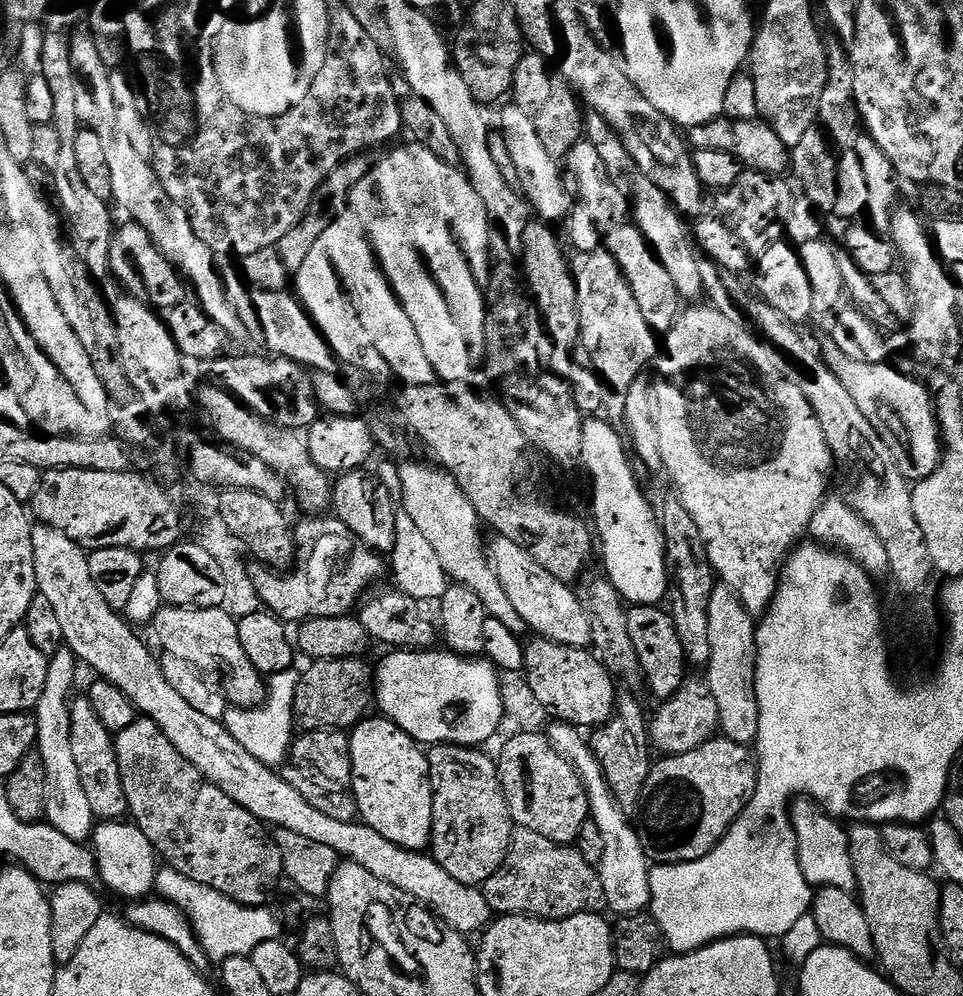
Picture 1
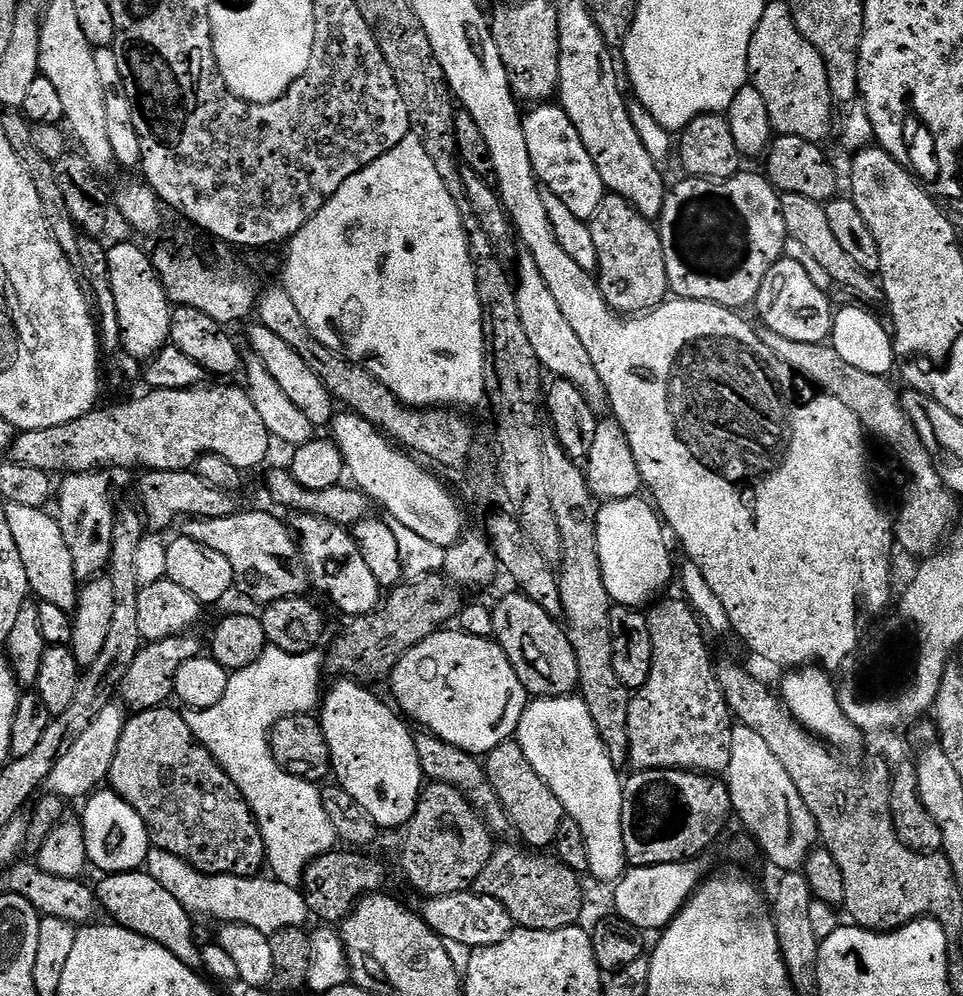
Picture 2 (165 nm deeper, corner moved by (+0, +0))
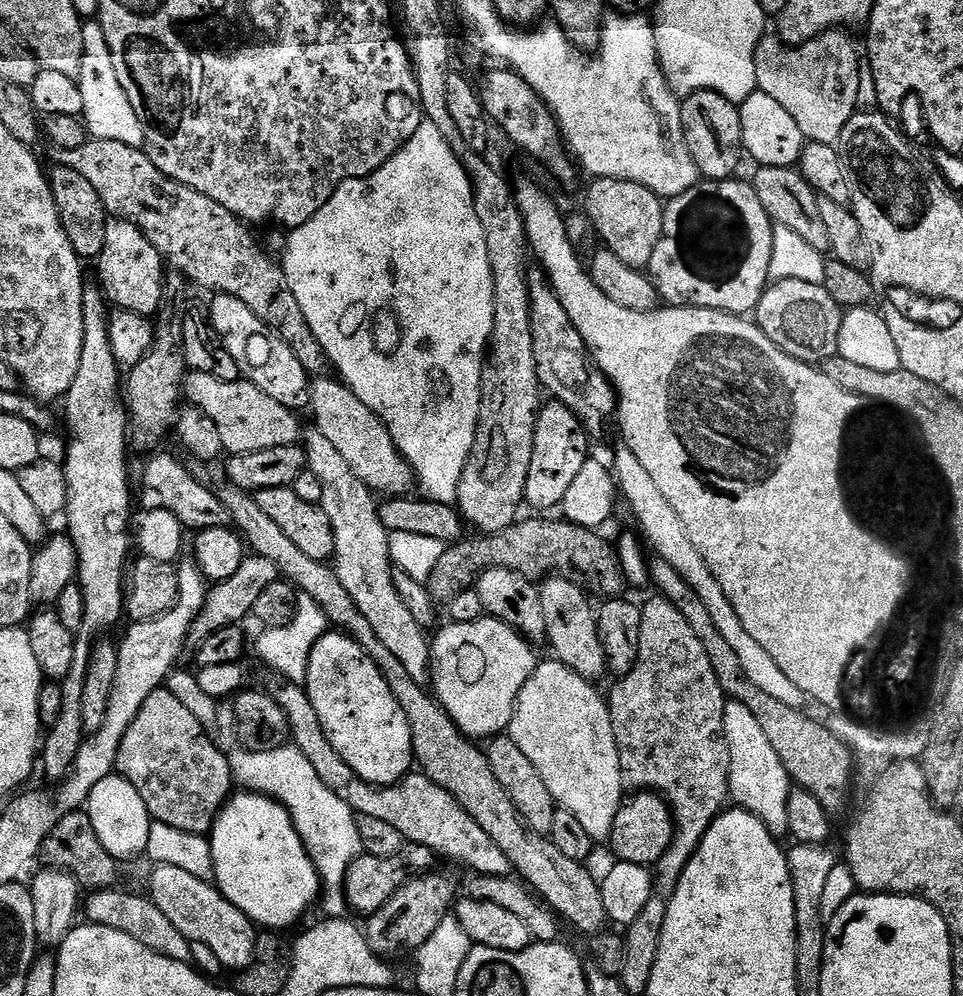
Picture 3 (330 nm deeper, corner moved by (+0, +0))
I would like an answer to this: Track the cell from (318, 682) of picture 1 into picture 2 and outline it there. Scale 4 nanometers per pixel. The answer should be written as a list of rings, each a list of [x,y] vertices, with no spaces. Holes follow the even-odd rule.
[[[424,576],[421,580],[401,583],[387,593],[386,599],[370,614],[347,621],[344,633],[326,649],[326,668],[336,678],[372,682],[391,677],[396,664],[418,642],[430,638],[457,619],[466,604],[465,593],[447,576]]]

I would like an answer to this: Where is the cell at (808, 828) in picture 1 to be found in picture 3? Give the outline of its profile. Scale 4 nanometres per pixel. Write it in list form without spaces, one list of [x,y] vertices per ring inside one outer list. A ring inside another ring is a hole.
[[[729,699],[724,706],[724,737],[730,754],[728,790],[731,799],[746,812],[752,812],[769,828],[773,836],[780,838],[788,832],[788,772],[782,766],[770,738],[762,734],[758,718],[742,706],[742,702]]]

